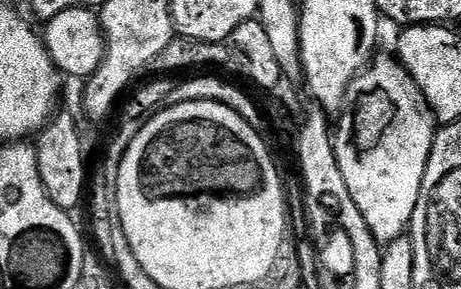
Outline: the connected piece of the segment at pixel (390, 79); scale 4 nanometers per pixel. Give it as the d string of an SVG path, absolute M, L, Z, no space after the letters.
M378 55L372 65L357 77L356 91L369 93L362 98L353 120L343 121L341 129L336 129L333 146L347 190L350 191L355 206L359 206L363 222L367 222L371 234L382 246L388 246L394 240L406 235L409 223L413 221L423 174L435 135L435 117L423 90L419 90L415 78L411 78L411 74L401 65L400 60L392 55L389 56Z

